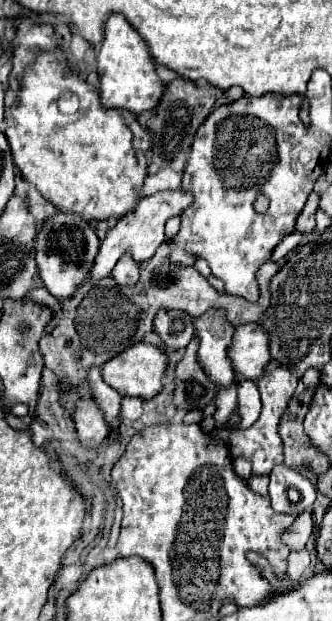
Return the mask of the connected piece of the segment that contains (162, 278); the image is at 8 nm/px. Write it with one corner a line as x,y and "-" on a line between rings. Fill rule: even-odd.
161,243
155,255
147,261
147,269
141,271
139,281
135,287
125,287
121,289
113,277
99,279
99,283
85,281
79,291
61,301
59,315
53,315
51,323
45,327
43,337
39,339
39,349
45,359
45,367
57,375
69,381
71,387
79,387
81,383
87,381
87,371
91,367
103,367
107,359
113,359
115,355
123,353
127,347
133,347
135,343
143,341
143,337
153,331
153,317
159,307
163,309
181,309
187,311
191,317
197,317
199,313
211,309
211,307
225,307
227,309
227,319
231,325
241,325
241,323
251,323
259,321
267,307
271,305
269,297
269,283
273,275
297,253
291,251
285,259
281,261
267,261
259,269
259,287
261,287
261,297
257,303
249,303
245,299
233,297
233,295
219,295
205,277
201,277
193,267
181,267
173,269
171,259
169,259
169,245

